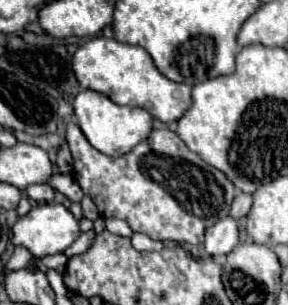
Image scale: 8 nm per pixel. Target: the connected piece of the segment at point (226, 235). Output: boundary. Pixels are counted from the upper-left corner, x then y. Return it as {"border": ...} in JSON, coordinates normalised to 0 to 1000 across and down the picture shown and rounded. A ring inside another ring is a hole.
{"border":[[[778,711],[729,751],[715,751],[708,810],[729,836],[785,836],[826,803],[826,738],[806,711]]]}

